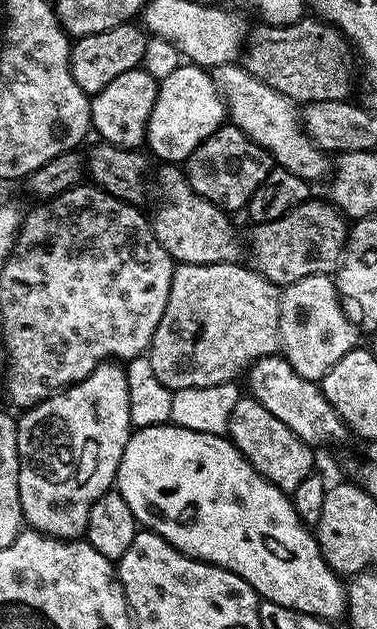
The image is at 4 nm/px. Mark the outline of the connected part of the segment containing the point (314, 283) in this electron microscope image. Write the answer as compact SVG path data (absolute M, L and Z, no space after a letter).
M329 275L300 278L300 282L285 285L281 294L278 331L281 355L285 356L292 370L296 370L302 380L320 382L328 370L332 370L332 366L344 358L344 354L359 347L359 325L344 307L342 297L338 295L338 285Z

